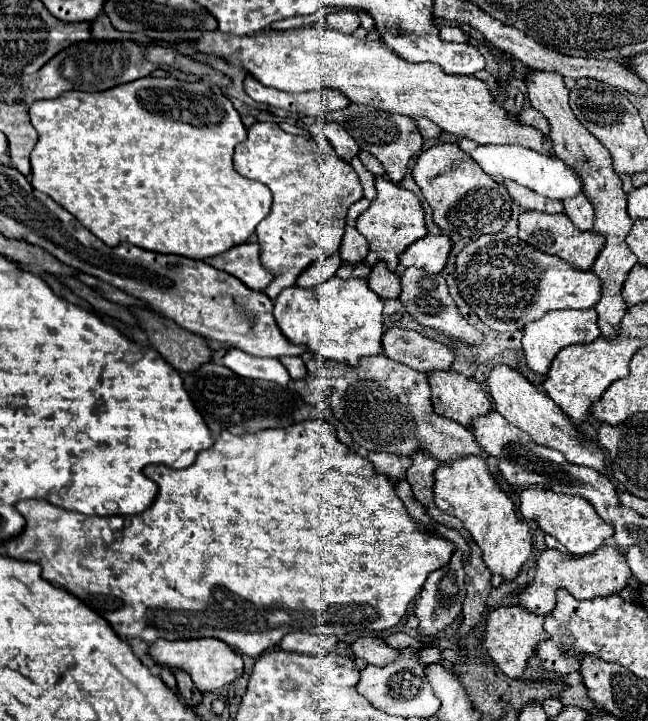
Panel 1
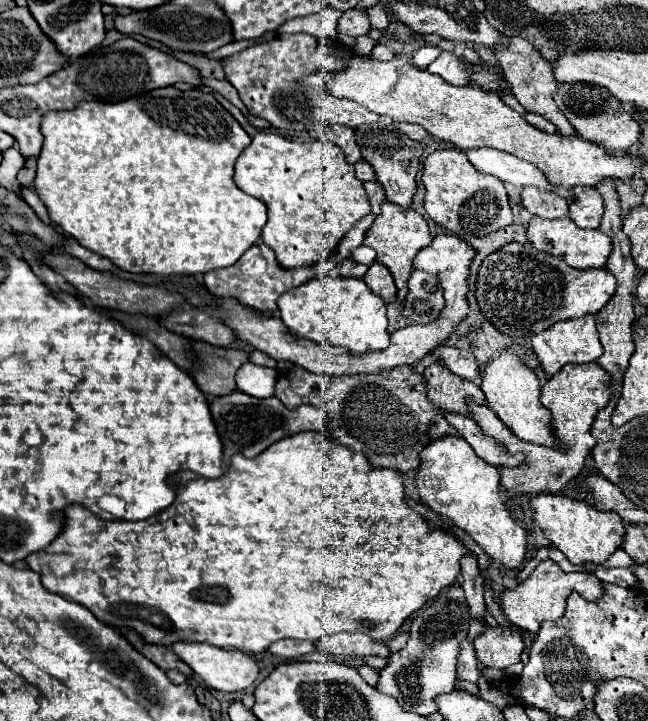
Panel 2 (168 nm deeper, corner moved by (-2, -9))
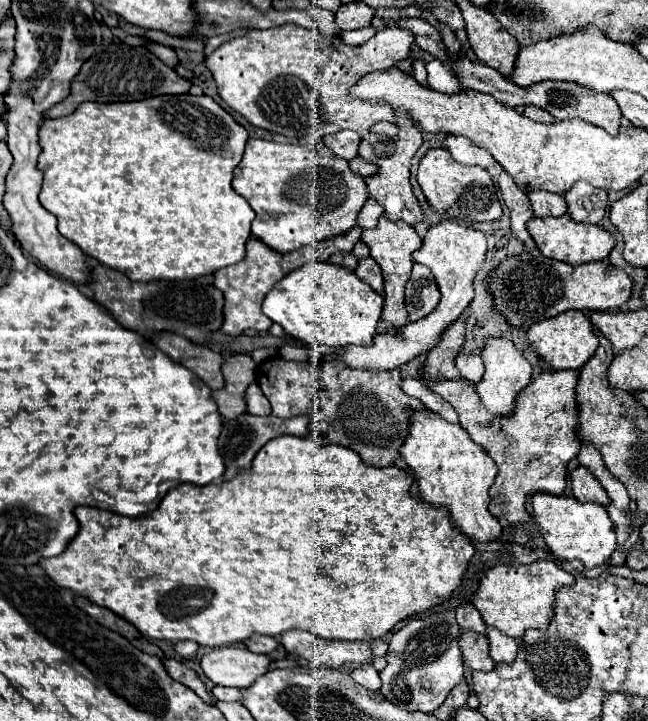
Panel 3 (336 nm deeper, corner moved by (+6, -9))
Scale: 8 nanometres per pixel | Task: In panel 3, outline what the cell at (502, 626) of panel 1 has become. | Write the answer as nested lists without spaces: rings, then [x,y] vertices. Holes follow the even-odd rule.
[[[462,631],[460,647],[462,647],[462,659],[470,669],[492,671],[496,667],[496,663],[488,655],[488,647],[490,647],[488,637],[480,637],[478,633],[472,631]]]

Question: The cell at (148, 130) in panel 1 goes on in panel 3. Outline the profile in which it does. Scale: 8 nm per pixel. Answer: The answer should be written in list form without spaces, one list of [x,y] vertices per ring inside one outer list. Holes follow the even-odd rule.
[[[156,95],[142,101],[126,101],[126,103],[100,103],[86,101],[80,107],[62,119],[46,119],[40,127],[40,147],[42,153],[38,157],[38,169],[44,173],[44,183],[40,191],[40,203],[58,219],[58,231],[76,243],[84,253],[92,255],[101,264],[124,273],[132,281],[180,281],[180,279],[196,279],[200,275],[210,275],[220,267],[238,263],[244,259],[244,245],[250,237],[250,223],[256,213],[248,205],[248,201],[238,195],[230,181],[232,169],[240,163],[244,145],[248,139],[248,131],[240,127],[212,97],[208,95]]]

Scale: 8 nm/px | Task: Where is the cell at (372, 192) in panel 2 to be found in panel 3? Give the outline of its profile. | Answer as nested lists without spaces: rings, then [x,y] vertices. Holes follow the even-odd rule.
[[[370,197],[370,199],[364,203],[362,213],[358,215],[358,225],[360,225],[362,229],[372,229],[372,227],[376,227],[376,223],[378,223],[380,217],[382,217],[382,207],[378,205],[378,201],[376,201],[374,197]]]

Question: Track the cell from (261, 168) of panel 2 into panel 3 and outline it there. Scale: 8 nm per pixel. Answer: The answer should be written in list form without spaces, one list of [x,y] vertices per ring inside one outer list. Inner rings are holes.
[[[248,139],[244,157],[234,169],[232,187],[256,211],[252,235],[278,253],[290,253],[304,245],[346,233],[356,225],[356,217],[368,199],[364,179],[354,175],[348,161],[340,159],[324,147],[324,143],[288,145]]]

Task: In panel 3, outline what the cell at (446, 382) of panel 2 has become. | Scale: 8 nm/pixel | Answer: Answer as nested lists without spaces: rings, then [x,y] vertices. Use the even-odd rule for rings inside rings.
[[[460,317],[454,325],[450,325],[442,333],[438,345],[428,353],[420,377],[428,383],[442,379],[462,379],[454,365],[454,357],[458,355],[462,343],[464,343],[464,317]]]

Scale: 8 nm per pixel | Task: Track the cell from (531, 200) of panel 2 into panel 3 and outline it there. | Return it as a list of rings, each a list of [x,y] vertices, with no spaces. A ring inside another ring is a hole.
[[[538,189],[538,191],[530,191],[528,197],[536,217],[560,217],[566,213],[566,201],[562,195]]]

